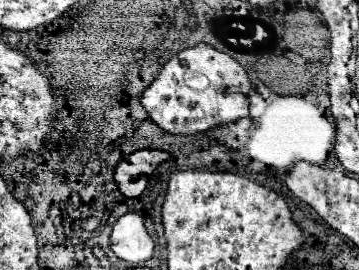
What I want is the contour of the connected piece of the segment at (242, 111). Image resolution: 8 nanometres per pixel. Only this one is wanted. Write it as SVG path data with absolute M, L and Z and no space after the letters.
M209 44L175 54L143 90L141 104L149 120L169 134L197 134L209 128L235 122L249 114L247 94L253 90L247 72L231 56L215 50Z

